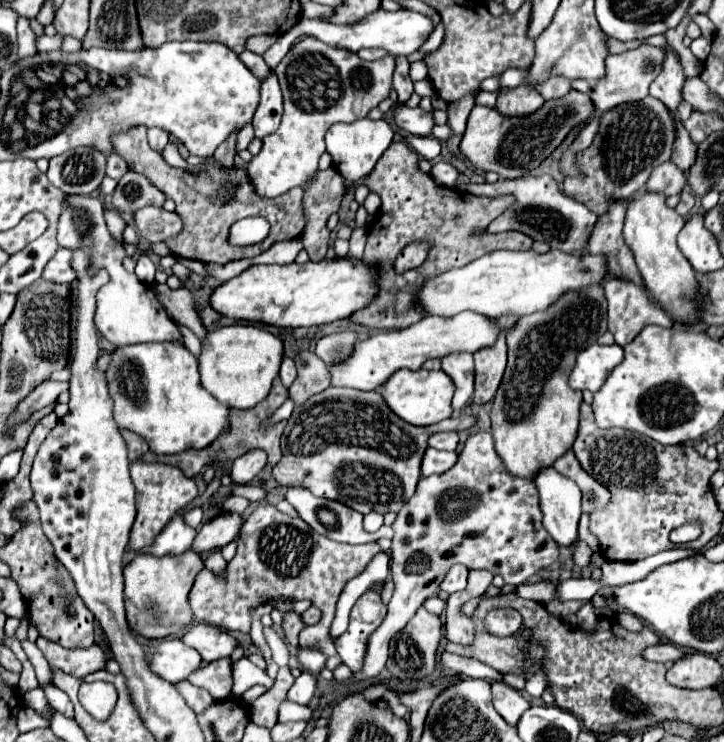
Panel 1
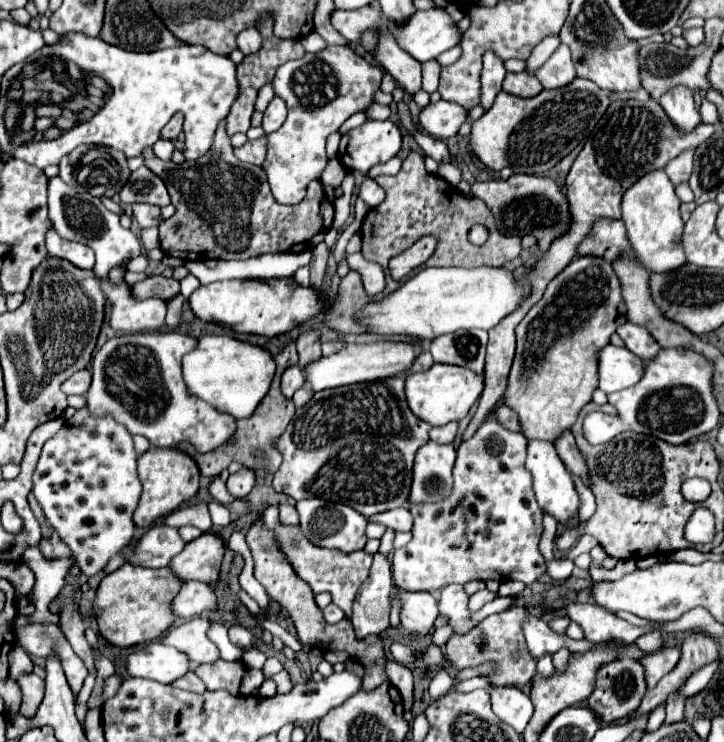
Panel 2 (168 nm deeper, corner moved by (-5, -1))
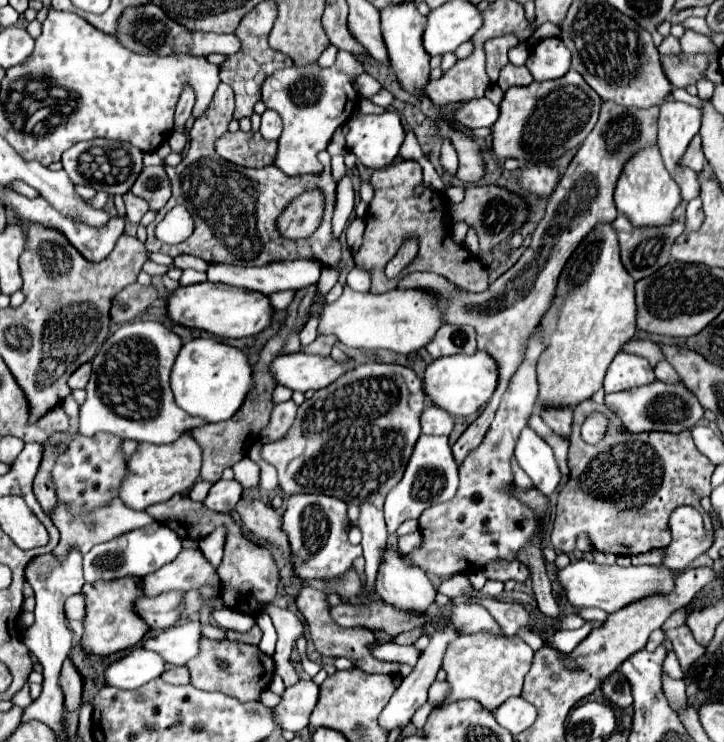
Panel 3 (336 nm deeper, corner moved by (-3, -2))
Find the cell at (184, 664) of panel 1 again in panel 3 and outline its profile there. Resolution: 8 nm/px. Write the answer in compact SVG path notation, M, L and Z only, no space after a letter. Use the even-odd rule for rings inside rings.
M131 648L123 658L113 662L105 670L105 684L115 688L135 690L153 678L159 678L165 670L165 662L155 652L145 652L145 648Z

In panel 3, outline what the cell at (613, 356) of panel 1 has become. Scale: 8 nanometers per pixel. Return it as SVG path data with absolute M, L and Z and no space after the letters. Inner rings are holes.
M619 352L607 370L603 388L609 394L609 392L621 392L621 390L645 386L651 382L655 382L655 374L645 358L637 354Z

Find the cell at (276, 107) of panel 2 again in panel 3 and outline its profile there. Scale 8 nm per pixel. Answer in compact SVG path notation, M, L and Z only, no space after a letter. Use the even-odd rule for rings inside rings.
M265 110L265 114L261 116L261 134L265 140L279 140L281 136L281 116L277 116L277 112Z

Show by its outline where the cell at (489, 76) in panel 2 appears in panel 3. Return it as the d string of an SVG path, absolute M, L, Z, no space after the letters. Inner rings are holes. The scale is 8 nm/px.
M507 34L501 38L493 38L485 44L485 52L487 52L487 74L491 78L491 82L497 82L497 76L501 72L501 68L509 62L507 60L507 52L511 46L515 46L519 40L515 34Z

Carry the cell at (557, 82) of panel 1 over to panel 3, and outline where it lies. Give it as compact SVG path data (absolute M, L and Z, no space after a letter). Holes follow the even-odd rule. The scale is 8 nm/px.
M545 38L531 46L525 66L537 82L555 80L571 68L571 52L561 38Z

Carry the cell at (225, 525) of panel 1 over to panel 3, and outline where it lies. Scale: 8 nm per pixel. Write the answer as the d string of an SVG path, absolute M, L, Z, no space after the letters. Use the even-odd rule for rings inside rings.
M183 550L173 564L165 564L157 572L145 576L143 580L145 596L159 596L169 590L197 590L205 584L213 584L219 588L219 576L215 568L205 560L199 550Z

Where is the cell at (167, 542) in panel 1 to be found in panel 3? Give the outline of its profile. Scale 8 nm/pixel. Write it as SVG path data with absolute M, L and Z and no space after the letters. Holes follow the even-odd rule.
M149 524L145 528L137 528L133 532L127 532L125 536L117 536L109 542L93 546L85 558L83 558L83 570L85 570L85 580L87 582L97 582L97 580L117 580L125 576L133 578L143 578L151 574L153 570L159 570L165 562L171 562L177 558L177 554L183 550L181 538L165 528L165 524Z

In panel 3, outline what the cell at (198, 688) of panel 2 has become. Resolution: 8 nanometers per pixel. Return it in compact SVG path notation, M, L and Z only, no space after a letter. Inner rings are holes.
M181 666L181 668L169 668L169 670L163 672L161 678L165 682L169 682L169 684L189 684L189 672L187 672L185 666Z

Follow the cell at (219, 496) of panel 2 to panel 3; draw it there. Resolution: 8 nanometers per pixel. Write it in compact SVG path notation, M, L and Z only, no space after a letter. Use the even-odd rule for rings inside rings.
M199 480L199 482L189 490L189 496L191 496L195 502L203 502L203 500L205 500L205 496L207 496L207 492L209 492L209 488L211 488L211 484L209 484L209 482Z

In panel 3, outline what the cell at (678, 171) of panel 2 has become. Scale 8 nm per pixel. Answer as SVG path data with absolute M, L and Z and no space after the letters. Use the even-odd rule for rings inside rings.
M695 136L683 156L683 166L697 170L705 168L705 156L703 156L703 148L701 148L701 136Z

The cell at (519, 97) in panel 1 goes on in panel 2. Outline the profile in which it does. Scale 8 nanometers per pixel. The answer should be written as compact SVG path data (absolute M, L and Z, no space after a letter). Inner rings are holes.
M507 73L505 81L503 81L503 91L507 91L509 95L515 95L515 97L535 97L543 91L541 83L529 75L529 73Z

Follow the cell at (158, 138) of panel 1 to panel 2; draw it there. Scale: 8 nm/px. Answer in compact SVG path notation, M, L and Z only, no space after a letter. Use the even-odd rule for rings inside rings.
M175 115L163 129L161 129L161 139L177 139L183 127L183 115Z

